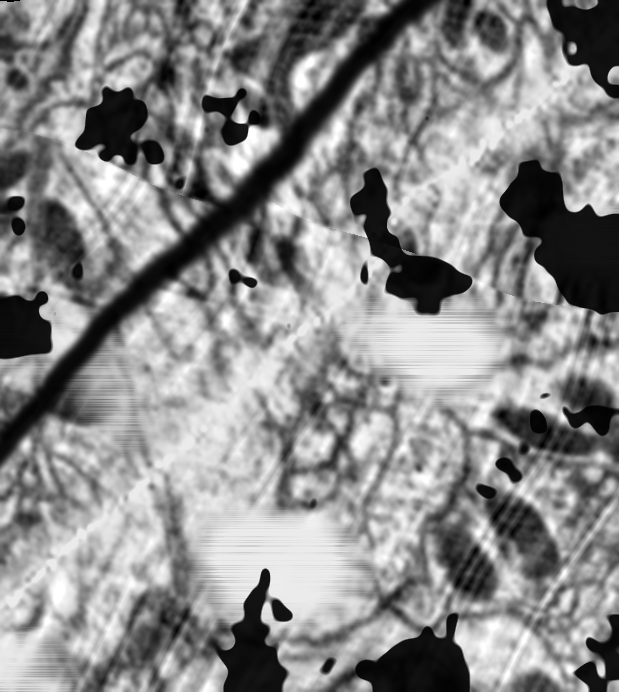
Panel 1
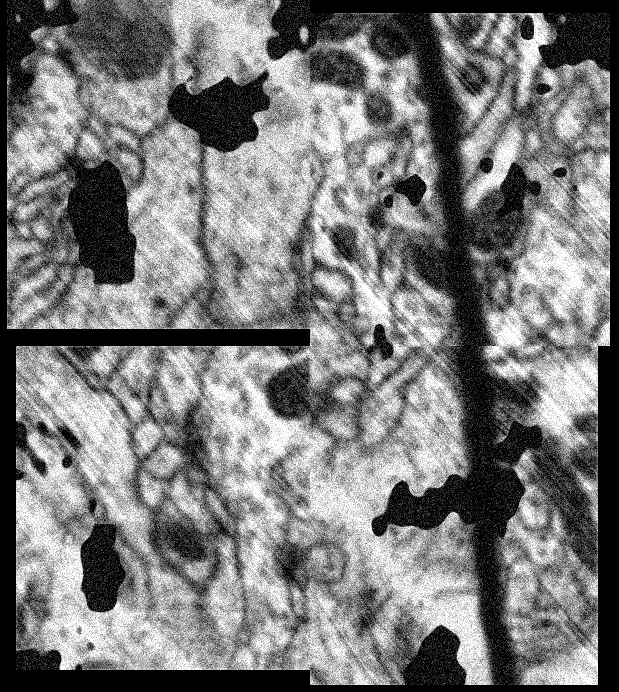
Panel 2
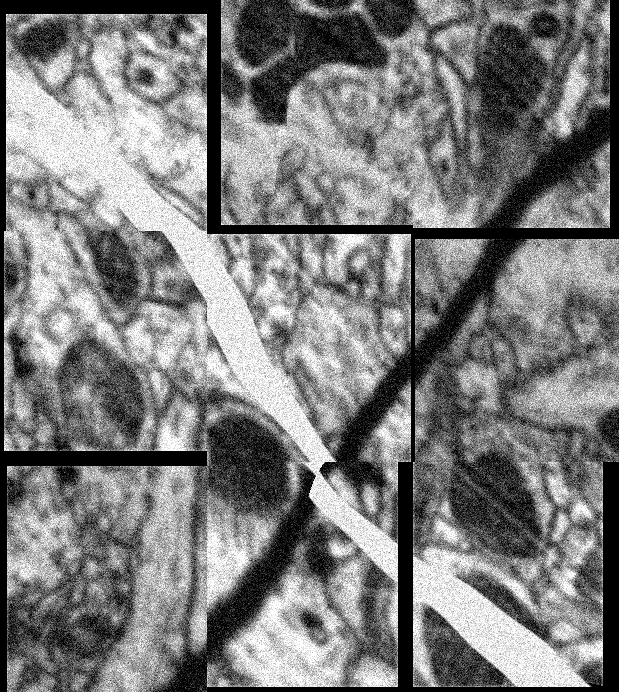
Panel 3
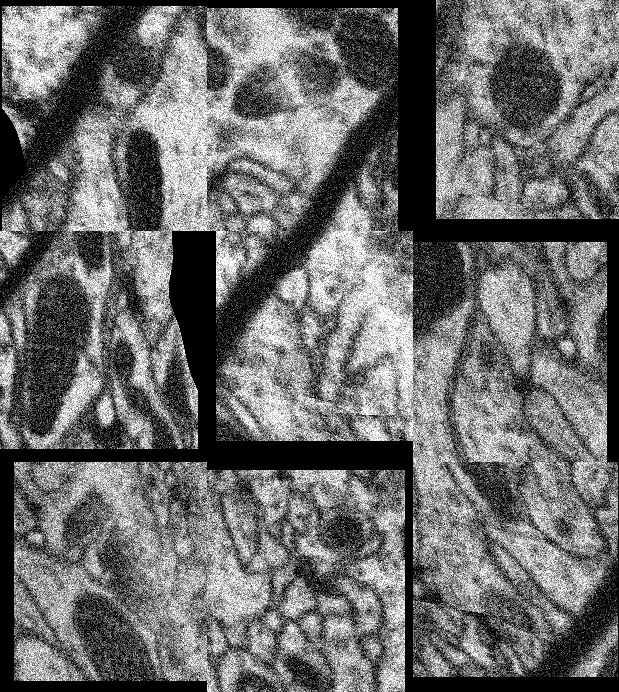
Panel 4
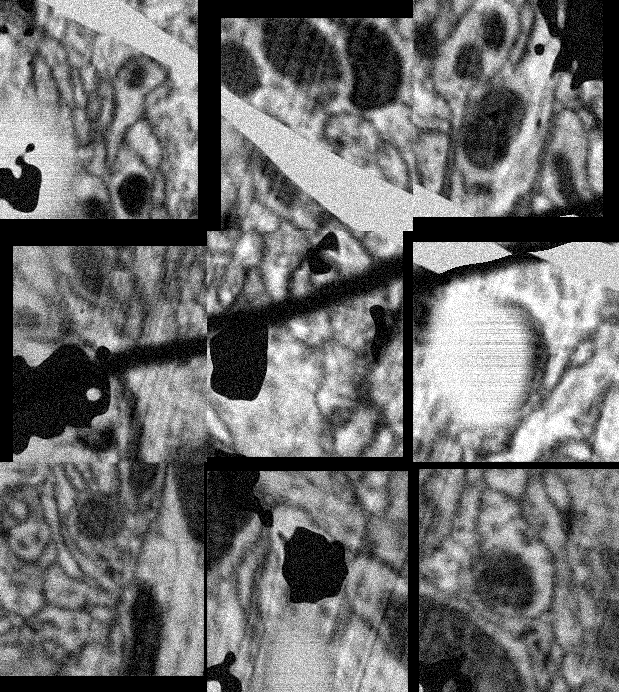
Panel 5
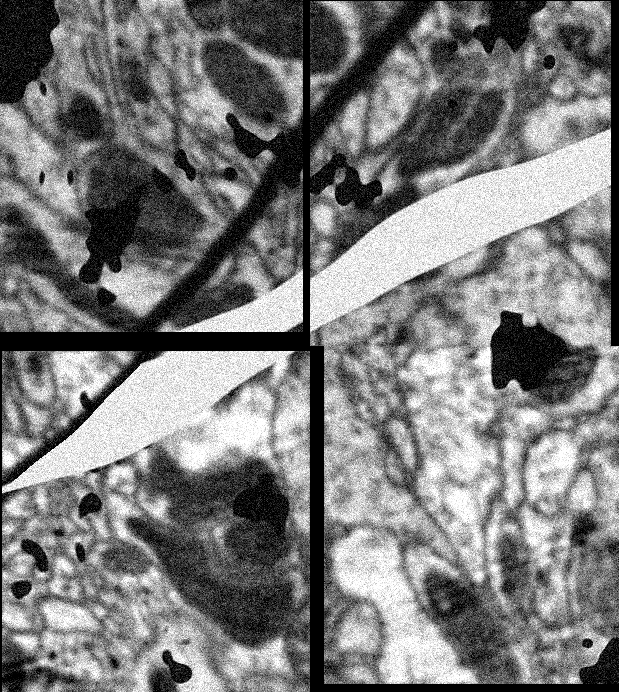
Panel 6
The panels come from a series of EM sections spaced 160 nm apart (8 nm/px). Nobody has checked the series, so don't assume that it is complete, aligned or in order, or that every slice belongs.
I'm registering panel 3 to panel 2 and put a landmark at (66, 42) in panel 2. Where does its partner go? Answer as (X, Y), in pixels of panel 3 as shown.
(57, 423)

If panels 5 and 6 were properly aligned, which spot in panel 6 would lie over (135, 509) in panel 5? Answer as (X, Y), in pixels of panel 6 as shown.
(149, 561)

